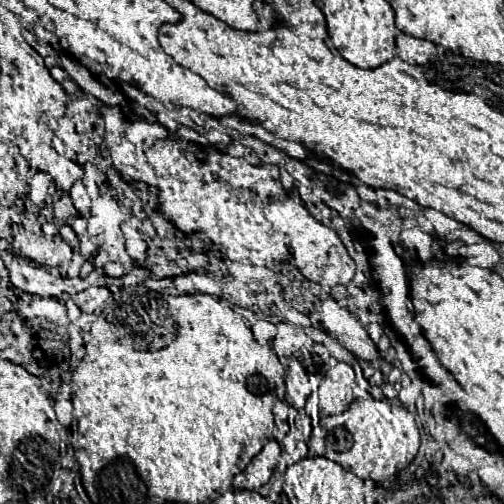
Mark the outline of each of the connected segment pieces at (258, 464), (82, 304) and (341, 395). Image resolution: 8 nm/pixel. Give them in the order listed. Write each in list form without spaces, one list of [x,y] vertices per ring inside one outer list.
[[[275,439],[267,441],[263,451],[251,461],[251,465],[235,477],[233,486],[240,488],[245,481],[245,489],[253,491],[253,489],[259,489],[259,487],[267,485],[273,477],[273,471],[277,469],[277,465],[281,461],[281,455],[283,455],[281,445]]]
[[[89,287],[85,291],[77,293],[77,307],[86,313],[94,313],[103,305],[103,301],[107,301],[109,291],[105,287]]]
[[[347,363],[333,365],[317,393],[309,396],[305,404],[305,412],[311,419],[313,427],[319,425],[321,417],[337,415],[349,407],[353,401],[351,391],[355,387],[353,369]]]

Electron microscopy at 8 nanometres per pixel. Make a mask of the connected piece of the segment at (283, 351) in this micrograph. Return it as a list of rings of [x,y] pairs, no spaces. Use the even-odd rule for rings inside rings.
[[[281,321],[277,323],[277,333],[273,337],[273,351],[277,355],[283,355],[283,357],[289,357],[295,349],[299,349],[301,345],[305,343],[305,333],[291,327],[289,323]]]

